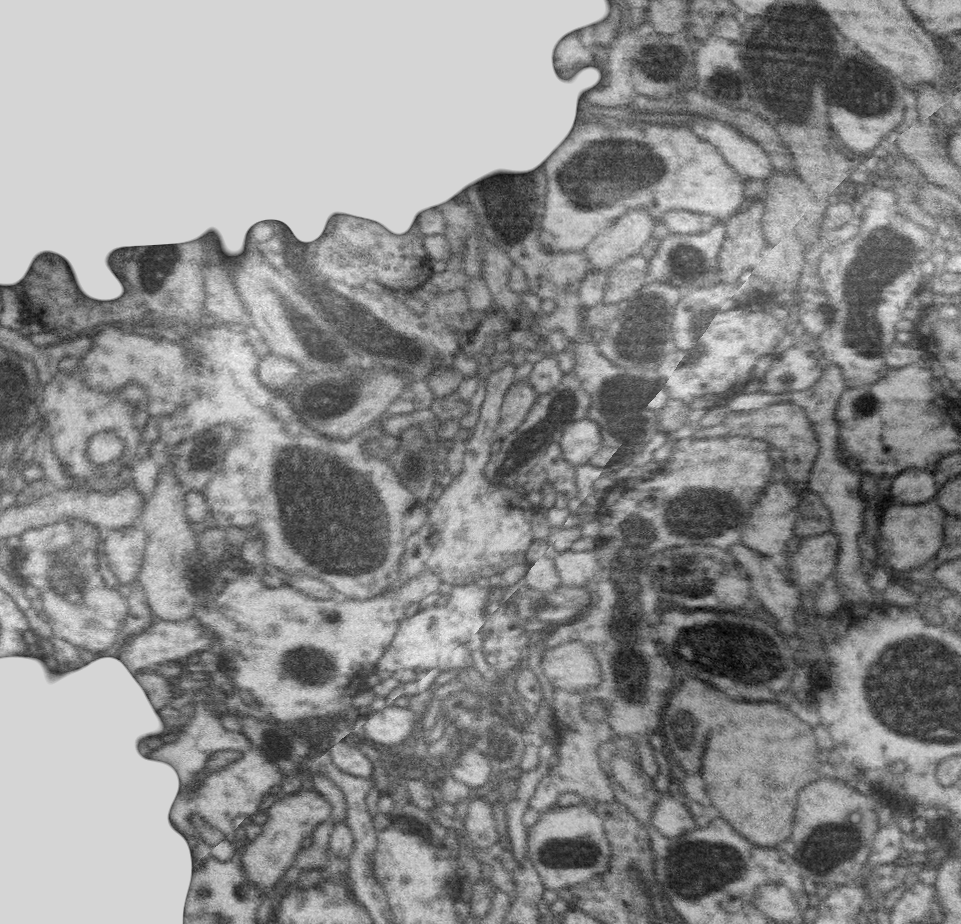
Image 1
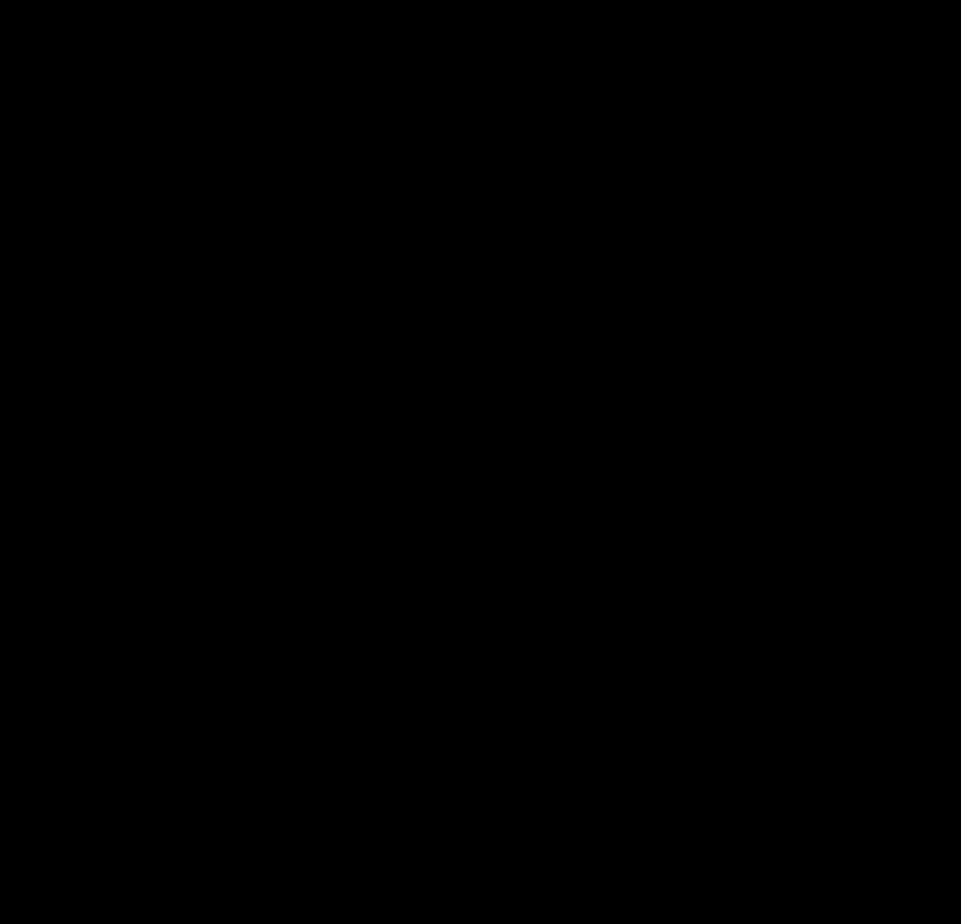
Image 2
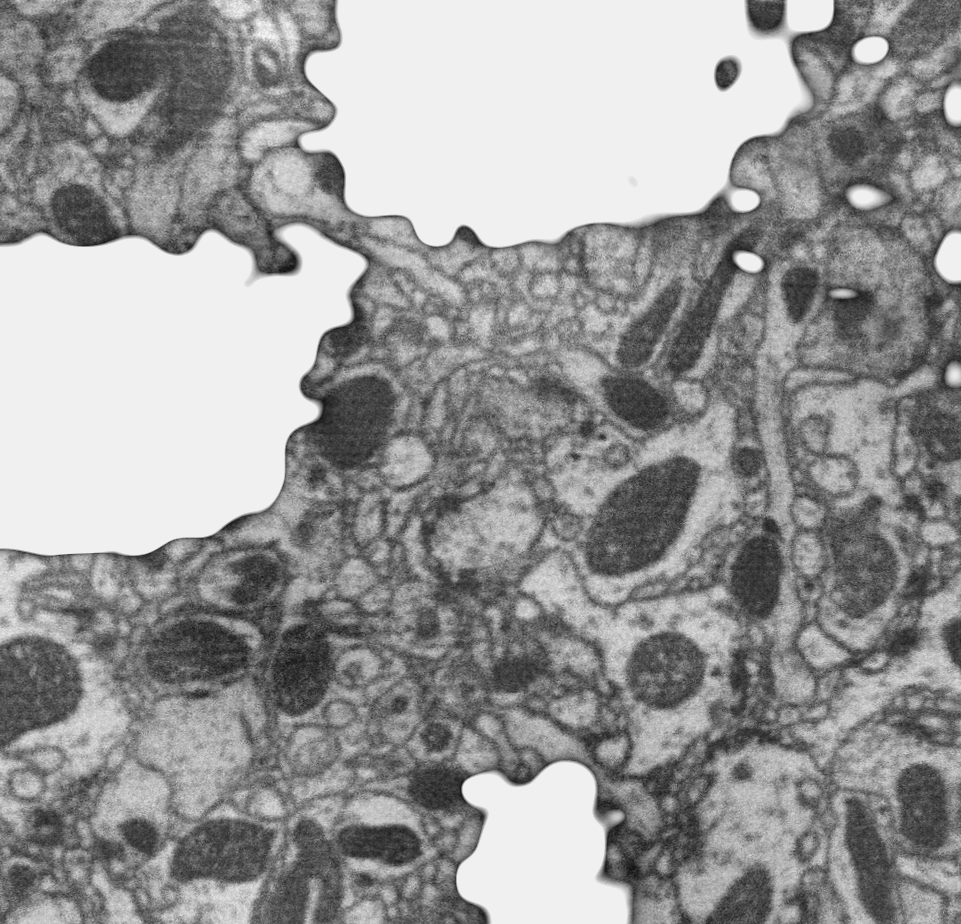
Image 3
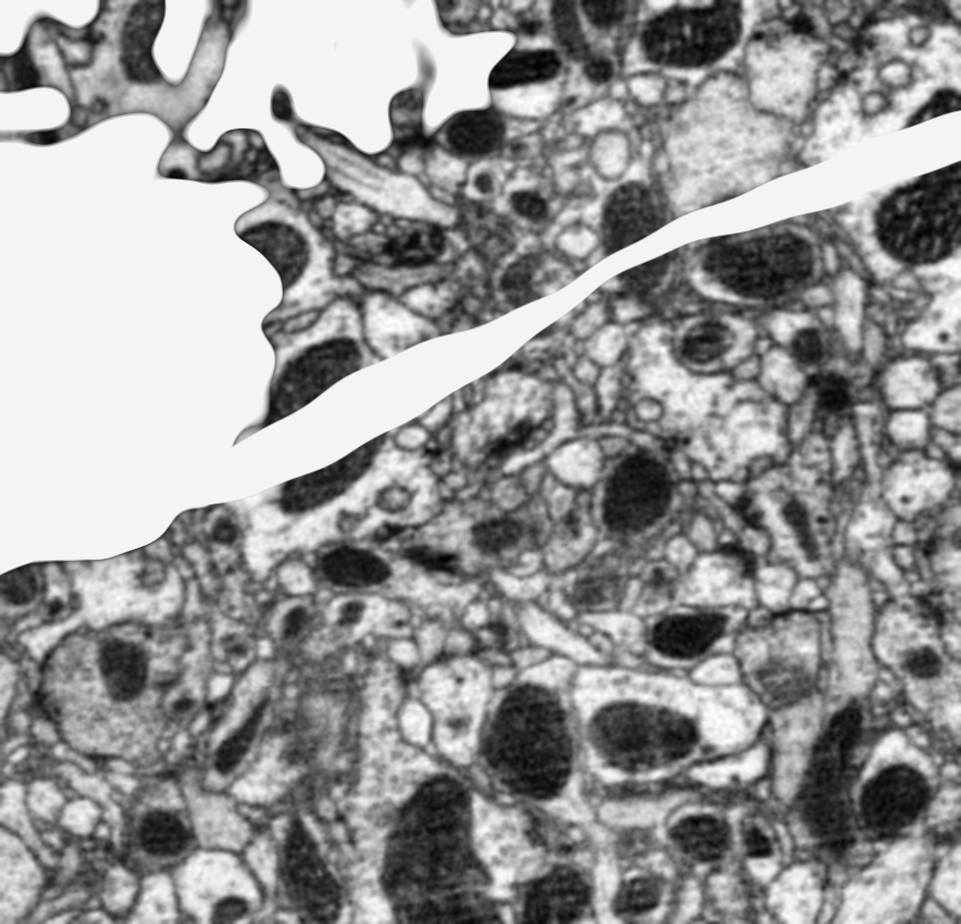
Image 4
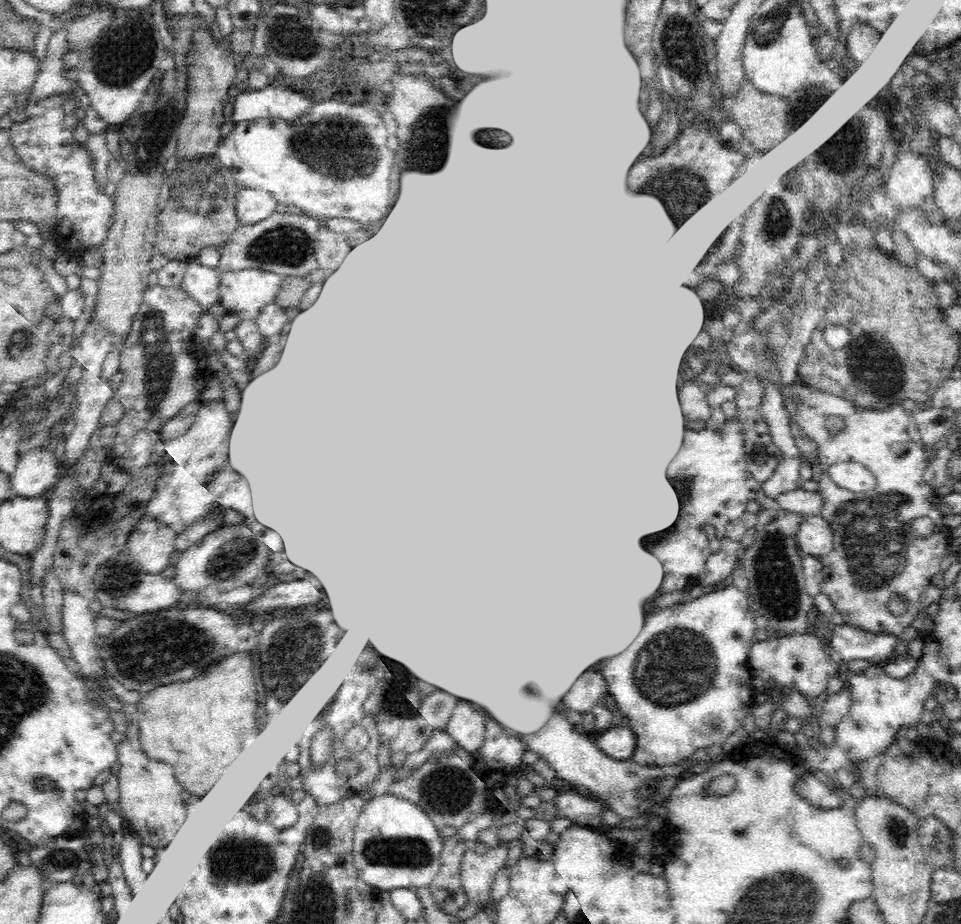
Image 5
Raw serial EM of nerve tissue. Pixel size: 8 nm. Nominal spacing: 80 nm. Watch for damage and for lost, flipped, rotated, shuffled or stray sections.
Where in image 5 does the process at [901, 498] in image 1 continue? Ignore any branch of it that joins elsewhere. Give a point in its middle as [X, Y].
[35, 473]

